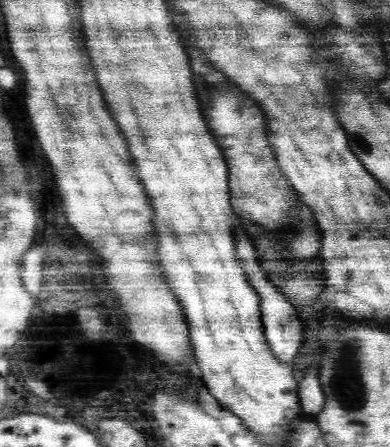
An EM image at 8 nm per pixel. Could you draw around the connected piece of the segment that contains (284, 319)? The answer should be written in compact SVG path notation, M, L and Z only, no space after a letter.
M241 225L236 227L236 233L236 239L238 239L236 243L238 256L244 261L244 266L248 269L250 282L256 286L256 290L260 293L266 336L271 344L273 353L283 361L293 361L300 353L303 344L303 328L297 317L297 312L295 312L295 309L289 304L287 298L273 284L265 281L265 270L257 265L257 259L255 259L255 253L253 253L253 246L249 244L249 238L247 238L247 235L244 235Z

